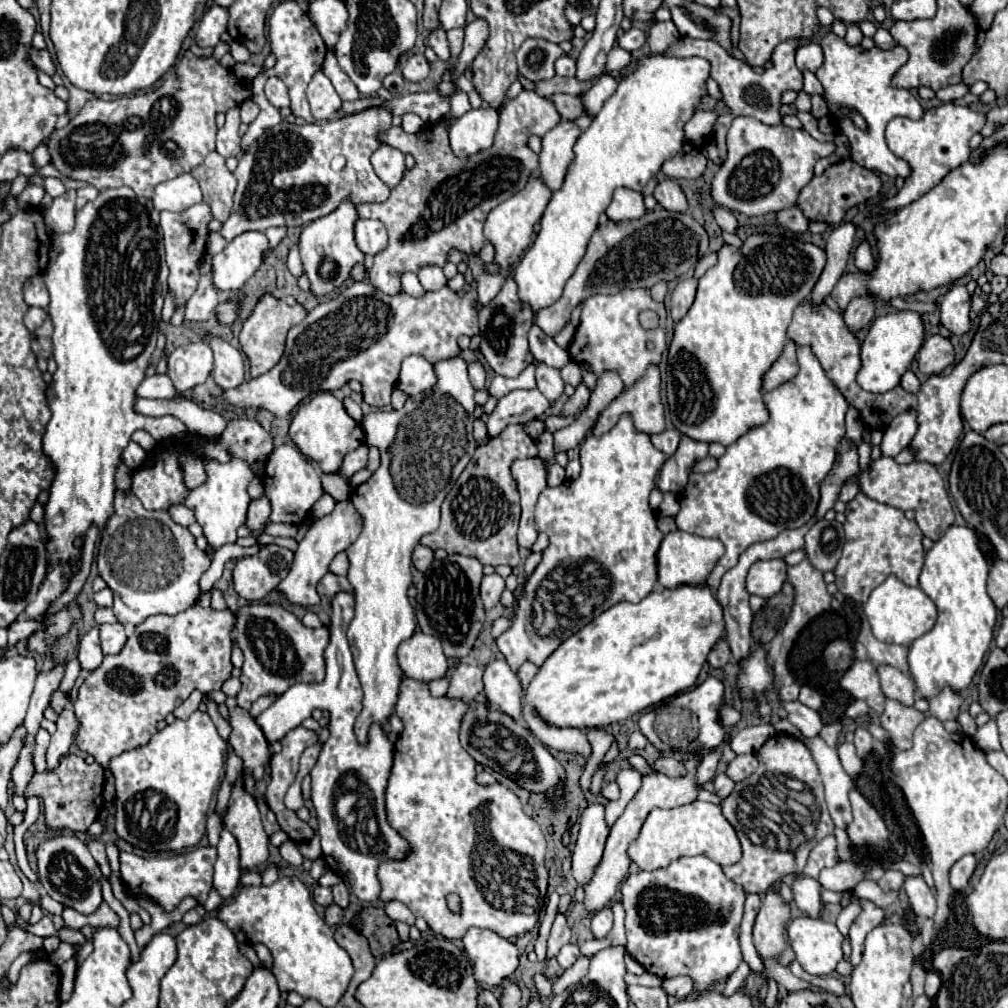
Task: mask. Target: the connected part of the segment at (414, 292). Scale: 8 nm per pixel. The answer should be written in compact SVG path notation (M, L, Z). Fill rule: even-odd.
M405 273L401 277L401 285L403 285L403 291L411 297L423 297L423 293L425 293L425 289L421 287L419 277L415 273Z

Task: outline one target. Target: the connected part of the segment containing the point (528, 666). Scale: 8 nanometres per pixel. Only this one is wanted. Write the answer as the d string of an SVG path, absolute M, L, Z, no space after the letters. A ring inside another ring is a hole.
M523 663L521 665L521 669L519 669L519 679L521 679L521 685L523 685L523 691L527 691L527 685L531 683L531 679L535 677L535 673L537 673L537 667L533 665L533 663Z

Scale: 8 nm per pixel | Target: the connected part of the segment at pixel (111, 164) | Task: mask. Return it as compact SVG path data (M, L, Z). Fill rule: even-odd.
M185 53L183 59L165 75L163 83L147 93L123 95L117 99L91 99L85 107L63 127L55 129L47 147L51 153L51 163L71 179L87 181L99 191L111 187L131 187L141 197L151 197L157 183L173 179L181 173L189 173L215 149L215 115L243 103L249 95L249 89L237 81L231 69L225 69L217 59L199 59L193 53Z

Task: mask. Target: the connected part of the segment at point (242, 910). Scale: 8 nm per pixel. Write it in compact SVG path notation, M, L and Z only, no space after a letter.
M283 877L275 881L269 887L243 887L235 897L227 899L217 911L217 919L221 919L237 937L237 941L243 943L263 943L273 955L273 973L277 977L277 983L281 991L295 991L303 999L315 999L323 1007L335 1007L339 1003L339 997L347 991L347 985L355 973L355 967L351 965L349 953L333 939L333 929L325 925L325 921L317 915L309 889L297 879L297 877Z

